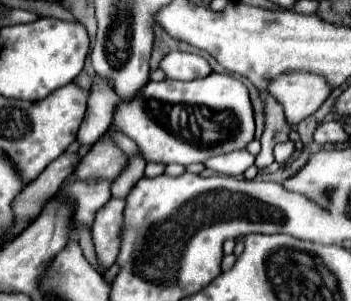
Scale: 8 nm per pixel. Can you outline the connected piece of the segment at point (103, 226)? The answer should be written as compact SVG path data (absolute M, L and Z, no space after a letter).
M111 198L97 214L91 224L91 240L95 256L101 268L109 268L119 254L119 228L123 222L125 200Z

